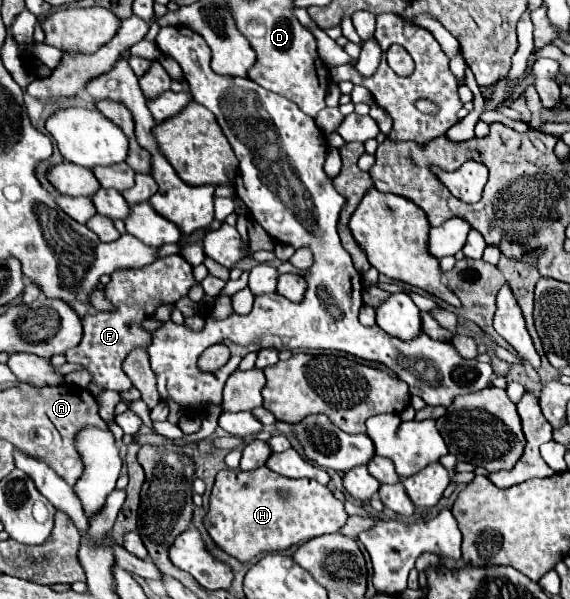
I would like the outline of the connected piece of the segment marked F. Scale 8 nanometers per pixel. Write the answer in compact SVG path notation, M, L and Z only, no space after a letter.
M181 254L159 258L151 266L143 266L139 270L129 268L113 272L111 282L105 286L105 296L115 306L115 310L87 314L83 318L83 340L79 346L67 350L67 362L83 366L93 376L93 384L101 390L131 390L131 380L127 374L123 374L123 360L135 348L147 350L153 338L153 334L141 324L149 320L161 304L173 304L187 296L195 284L197 280L193 276L193 266Z

